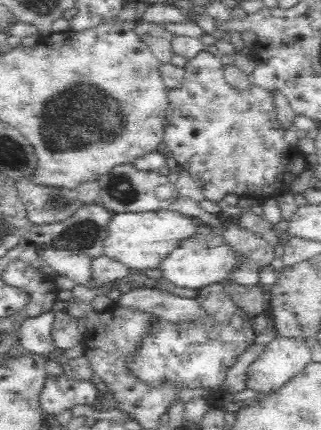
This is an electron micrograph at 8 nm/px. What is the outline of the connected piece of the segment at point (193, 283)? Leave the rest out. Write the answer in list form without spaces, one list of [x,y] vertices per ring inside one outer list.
[[[217,233],[211,239],[200,240],[195,238],[183,239],[177,247],[173,248],[159,263],[157,267],[161,271],[161,277],[177,287],[185,287],[185,289],[199,289],[211,284],[221,283],[231,267],[235,263],[233,250],[223,243],[220,234]]]

